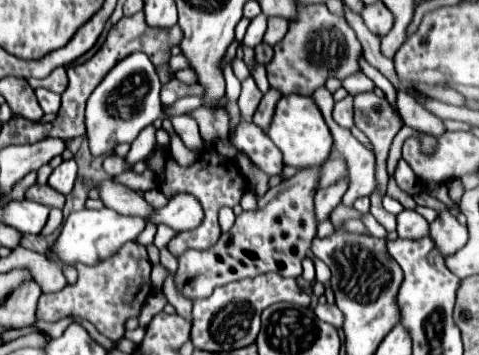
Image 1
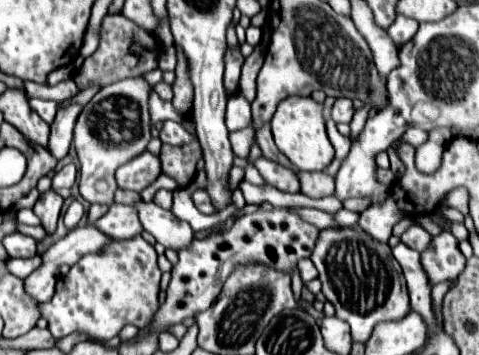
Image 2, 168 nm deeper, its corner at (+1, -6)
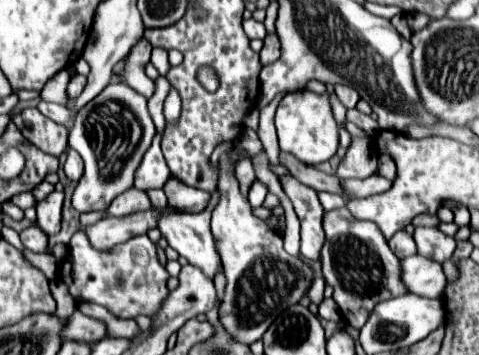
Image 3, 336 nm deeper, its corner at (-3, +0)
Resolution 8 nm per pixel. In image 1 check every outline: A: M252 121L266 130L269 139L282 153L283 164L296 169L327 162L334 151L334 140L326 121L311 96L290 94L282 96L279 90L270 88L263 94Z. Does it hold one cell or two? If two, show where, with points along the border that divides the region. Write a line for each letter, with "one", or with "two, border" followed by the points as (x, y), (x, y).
A: two, border (282, 96), (275, 104), (272, 117), (266, 129)

